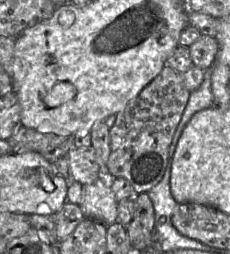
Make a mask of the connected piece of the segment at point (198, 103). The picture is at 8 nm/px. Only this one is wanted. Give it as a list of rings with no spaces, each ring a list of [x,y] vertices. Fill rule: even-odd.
[[[213,64],[204,71],[204,78],[201,85],[189,95],[187,104],[182,114],[182,118],[174,132],[171,144],[169,145],[167,159],[168,164],[172,164],[174,152],[177,142],[182,134],[188,121],[196,112],[207,109],[213,106],[214,98],[211,90],[211,75],[213,71]]]

